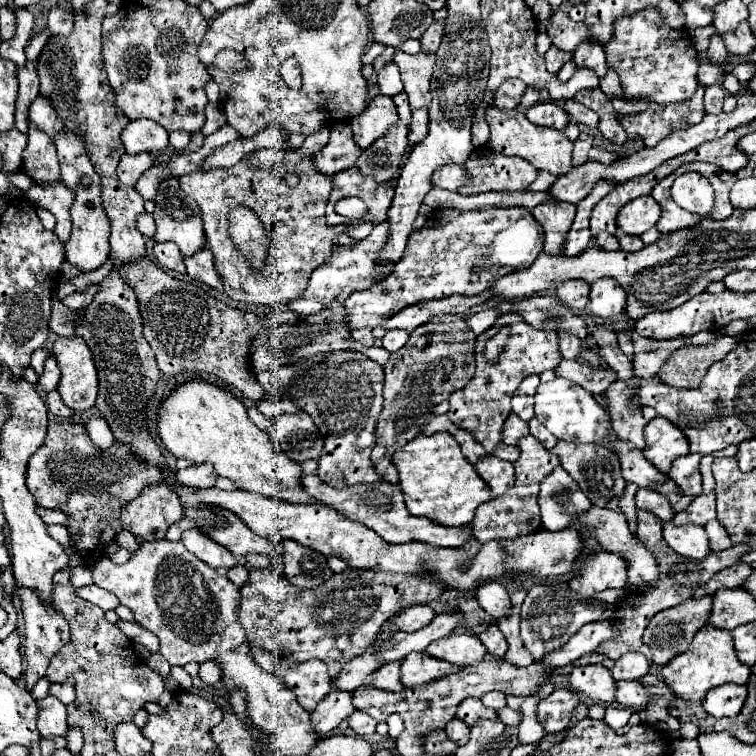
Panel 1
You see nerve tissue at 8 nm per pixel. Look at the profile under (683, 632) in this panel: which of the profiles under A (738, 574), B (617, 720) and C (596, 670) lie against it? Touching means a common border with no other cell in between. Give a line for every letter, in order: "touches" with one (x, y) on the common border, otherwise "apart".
A: touches (702, 596)
B: apart
C: apart

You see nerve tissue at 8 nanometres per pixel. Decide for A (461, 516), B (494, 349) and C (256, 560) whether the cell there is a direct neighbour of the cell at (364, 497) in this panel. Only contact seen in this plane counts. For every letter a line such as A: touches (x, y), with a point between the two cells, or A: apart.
A: touches (423, 516)
B: apart
C: apart

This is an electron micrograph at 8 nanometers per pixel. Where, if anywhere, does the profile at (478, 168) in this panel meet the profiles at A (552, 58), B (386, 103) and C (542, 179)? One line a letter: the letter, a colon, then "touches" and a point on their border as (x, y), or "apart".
A: apart
B: apart
C: touches (532, 181)

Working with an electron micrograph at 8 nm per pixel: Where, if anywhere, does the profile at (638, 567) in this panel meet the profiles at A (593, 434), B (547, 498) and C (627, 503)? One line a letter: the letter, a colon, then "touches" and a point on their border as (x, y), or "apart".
A: apart
B: touches (586, 511)
C: touches (627, 521)

